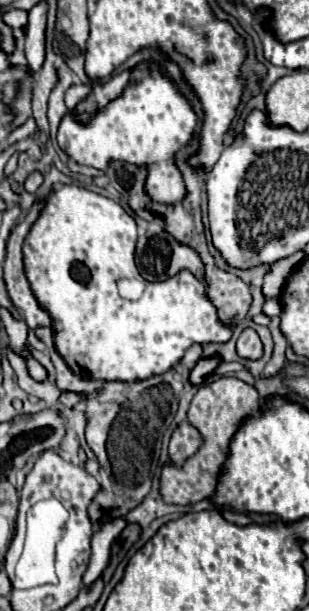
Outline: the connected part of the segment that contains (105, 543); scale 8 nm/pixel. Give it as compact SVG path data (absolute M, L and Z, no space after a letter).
M114 519L114 521L108 521L108 523L102 523L94 535L92 535L92 557L90 557L90 565L84 573L84 587L88 587L92 581L96 581L102 571L106 569L108 565L108 559L110 559L110 545L112 541L116 539L116 535L126 527L126 521L124 519Z

